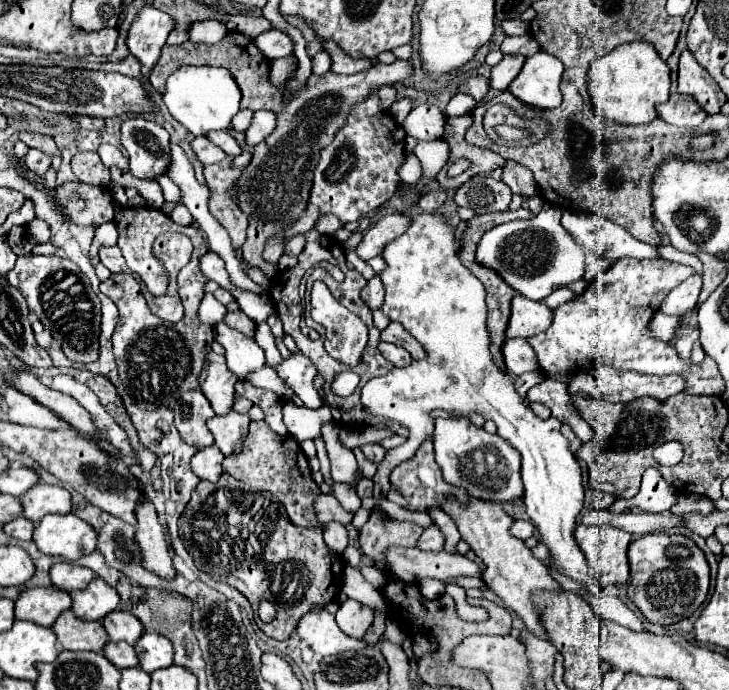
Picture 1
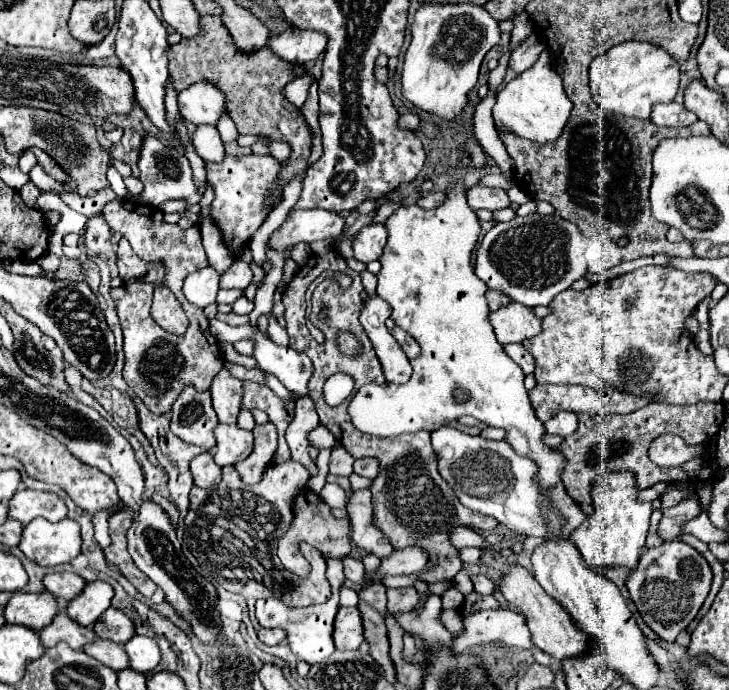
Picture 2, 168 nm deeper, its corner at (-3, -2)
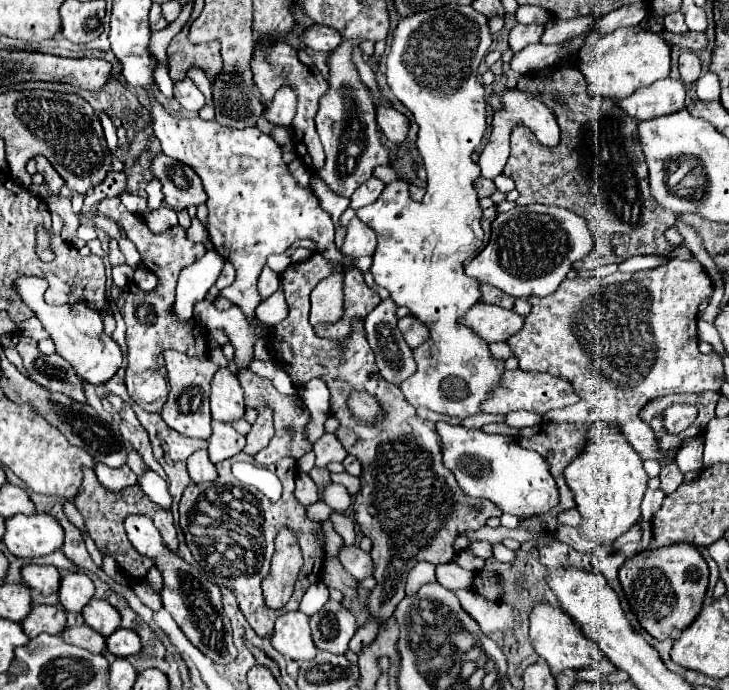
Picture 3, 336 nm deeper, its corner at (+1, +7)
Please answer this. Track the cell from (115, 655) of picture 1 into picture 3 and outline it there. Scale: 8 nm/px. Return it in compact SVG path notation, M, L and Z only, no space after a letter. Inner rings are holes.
M87 625L81 627L67 627L61 635L67 643L71 645L79 645L91 653L105 653L107 651L107 639L103 635L99 635L97 631L93 631Z

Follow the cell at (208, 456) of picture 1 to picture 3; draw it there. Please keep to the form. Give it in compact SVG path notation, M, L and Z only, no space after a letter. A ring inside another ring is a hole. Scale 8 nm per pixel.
M195 451L187 459L187 471L189 471L189 477L195 483L207 483L207 481L215 481L217 479L217 469L211 463L207 451Z

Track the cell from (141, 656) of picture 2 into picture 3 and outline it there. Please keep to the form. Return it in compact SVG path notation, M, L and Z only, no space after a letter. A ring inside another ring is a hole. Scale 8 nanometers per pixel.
M119 629L107 637L107 649L117 657L129 657L139 653L143 649L143 643L133 629Z

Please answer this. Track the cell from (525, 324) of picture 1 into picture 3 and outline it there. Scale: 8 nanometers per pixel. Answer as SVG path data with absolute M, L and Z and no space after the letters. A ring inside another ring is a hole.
M483 301L475 303L463 317L463 323L467 323L467 327L481 335L487 343L507 341L523 327L523 321L525 319L513 309L503 309L499 305L489 305Z

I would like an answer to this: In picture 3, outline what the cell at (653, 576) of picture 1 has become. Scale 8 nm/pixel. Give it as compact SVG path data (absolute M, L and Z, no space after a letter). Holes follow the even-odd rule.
M675 543L659 549L645 549L627 559L619 569L619 581L641 627L663 641L691 625L701 611L709 569L697 547L691 547L691 543Z

